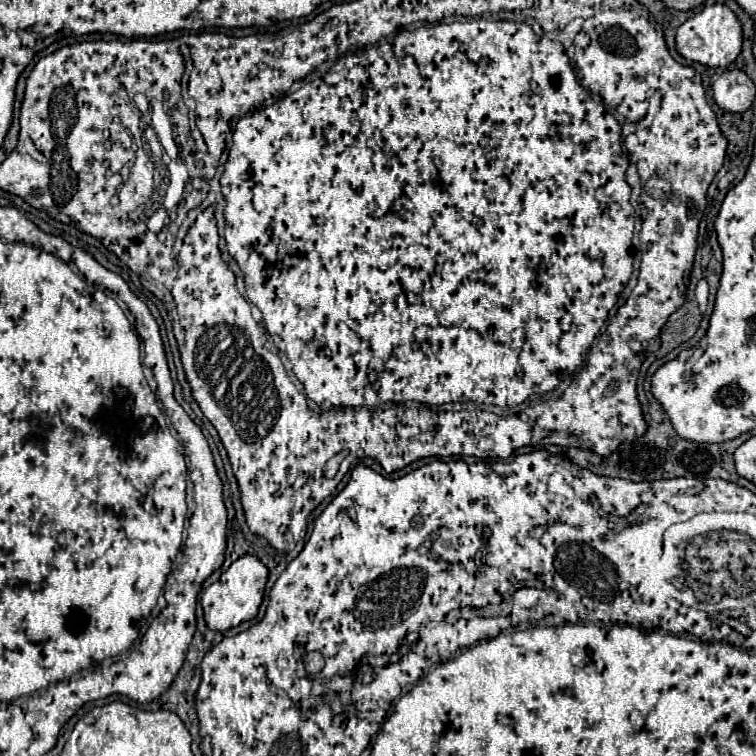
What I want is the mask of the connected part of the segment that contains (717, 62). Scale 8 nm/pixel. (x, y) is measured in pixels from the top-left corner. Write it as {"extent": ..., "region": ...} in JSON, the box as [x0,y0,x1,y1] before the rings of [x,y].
{"extent":[676,3,742,67],"region":[[[722,3],[712,7],[704,7],[694,17],[686,19],[676,31],[676,51],[694,63],[702,63],[708,67],[728,67],[742,49],[742,27],[736,15]]]}

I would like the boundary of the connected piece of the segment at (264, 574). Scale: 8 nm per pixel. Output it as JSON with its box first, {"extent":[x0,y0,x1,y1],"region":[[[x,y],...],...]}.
{"extent":[202,555,268,631],"region":[[[242,555],[238,557],[228,571],[220,575],[216,583],[212,583],[204,593],[202,593],[202,607],[204,607],[204,619],[210,629],[214,631],[226,631],[230,627],[240,625],[242,621],[250,621],[256,617],[258,607],[264,599],[264,587],[268,579],[268,569],[266,565],[254,557],[254,555]]]}

